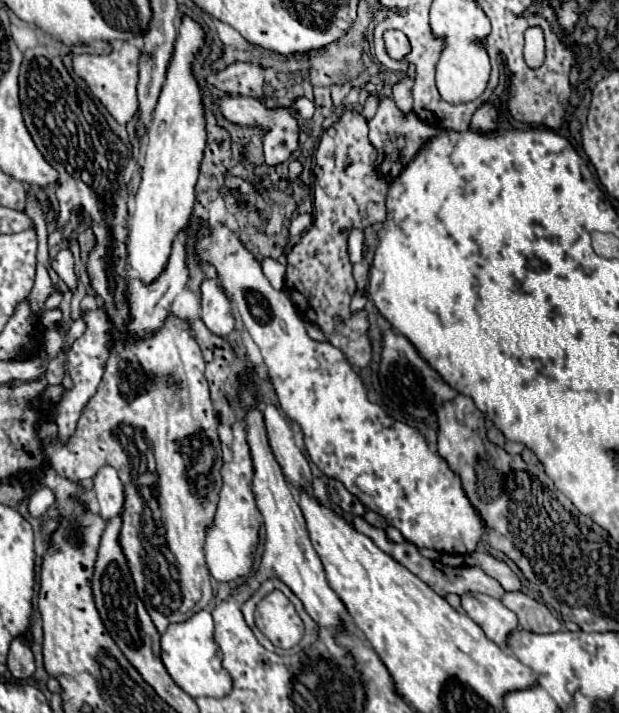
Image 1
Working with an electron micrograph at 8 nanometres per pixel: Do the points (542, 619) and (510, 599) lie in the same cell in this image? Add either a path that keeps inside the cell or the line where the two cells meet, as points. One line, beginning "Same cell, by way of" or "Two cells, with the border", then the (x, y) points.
Same cell, by way of (528, 602)

